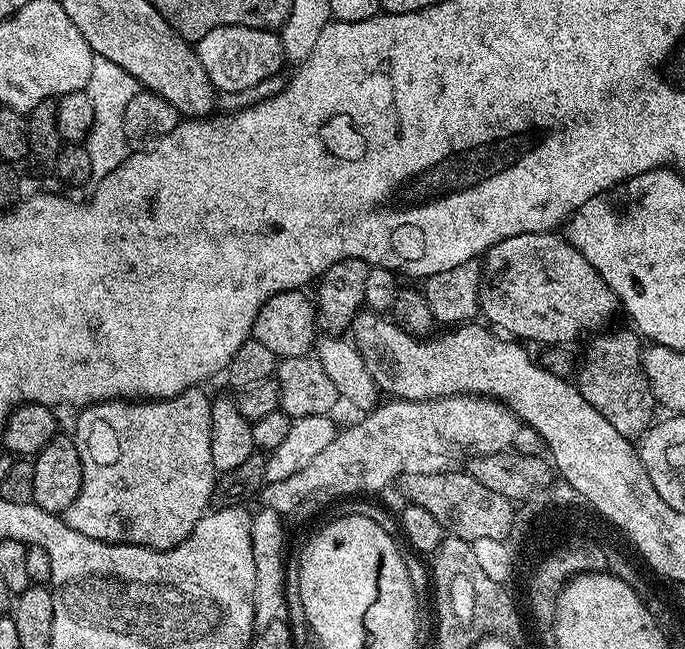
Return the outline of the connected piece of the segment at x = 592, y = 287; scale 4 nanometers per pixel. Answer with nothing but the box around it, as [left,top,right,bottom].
[480,232,618,344]

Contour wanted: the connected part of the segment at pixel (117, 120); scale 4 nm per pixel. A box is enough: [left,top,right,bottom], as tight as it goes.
[83,56,138,182]

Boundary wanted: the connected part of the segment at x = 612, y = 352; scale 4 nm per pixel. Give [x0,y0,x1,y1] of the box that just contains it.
[578,328,658,438]

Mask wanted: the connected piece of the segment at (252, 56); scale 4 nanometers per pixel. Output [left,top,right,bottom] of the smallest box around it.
[194,26,286,93]

